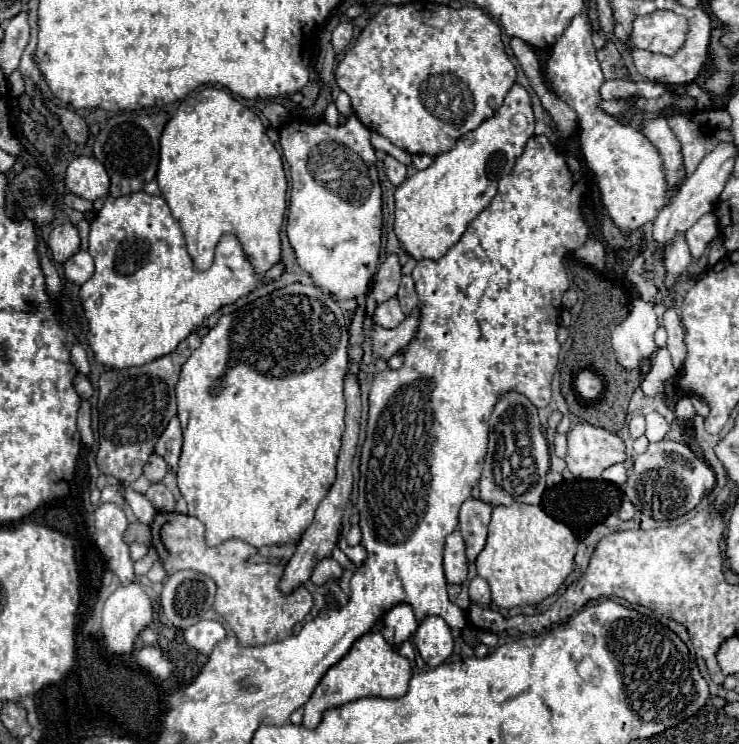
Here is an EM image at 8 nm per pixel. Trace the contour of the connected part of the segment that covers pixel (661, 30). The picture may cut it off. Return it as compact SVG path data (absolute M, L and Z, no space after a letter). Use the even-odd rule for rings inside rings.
M657 10L645 18L635 18L631 46L649 52L675 54L687 36L687 20L669 10Z

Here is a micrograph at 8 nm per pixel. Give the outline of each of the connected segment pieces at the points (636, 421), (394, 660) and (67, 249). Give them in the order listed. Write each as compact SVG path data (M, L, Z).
M643 414L629 416L629 420L627 420L627 428L629 428L629 436L631 436L631 440L643 436L643 434L645 434L645 418L643 418Z
M367 632L363 634L353 648L349 650L349 654L337 662L335 666L331 666L327 670L327 674L321 678L319 686L315 688L315 692L311 694L309 702L303 706L303 726L305 728L317 728L321 722L321 716L325 710L337 708L341 704L359 700L359 698L367 698L367 696L375 696L375 698L401 698L407 688L409 688L409 680L411 680L411 664L407 658L403 658L399 652L395 652L385 638L381 636L381 632Z
M61 224L55 226L49 234L47 246L51 250L51 256L55 262L63 264L67 258L79 252L79 232L73 224Z

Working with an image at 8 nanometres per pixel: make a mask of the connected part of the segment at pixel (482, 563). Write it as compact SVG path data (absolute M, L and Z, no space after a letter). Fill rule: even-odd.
M515 502L511 506L493 508L487 544L481 550L481 554L477 556L475 566L477 566L477 574L489 582L493 604L497 604L501 608L537 604L537 602L545 600L547 596L555 594L559 590L559 586L565 582L565 578L573 572L573 556L577 552L577 546L578 539L563 522L553 520L539 506Z

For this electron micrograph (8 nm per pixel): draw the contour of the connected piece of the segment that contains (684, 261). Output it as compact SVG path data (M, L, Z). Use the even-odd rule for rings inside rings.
M677 234L667 246L665 246L665 266L667 266L667 282L665 286L671 288L681 272L691 264L691 252L685 242L683 234Z

